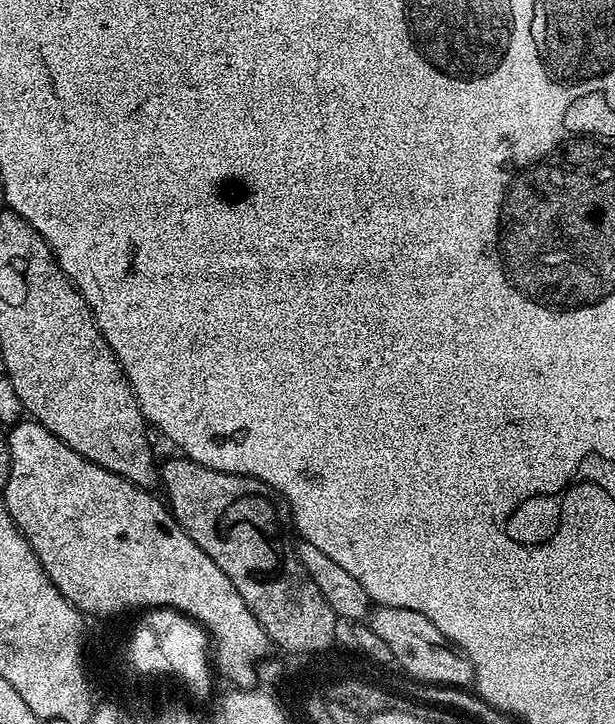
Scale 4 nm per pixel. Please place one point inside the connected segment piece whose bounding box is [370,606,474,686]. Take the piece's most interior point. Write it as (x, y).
(423, 652)

